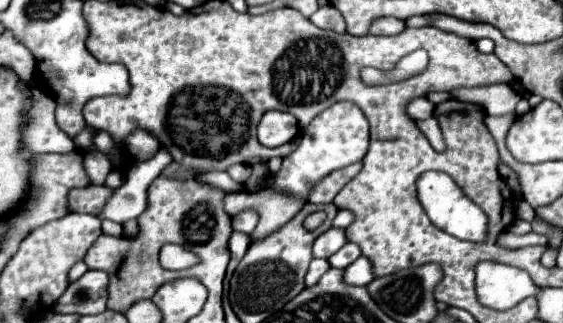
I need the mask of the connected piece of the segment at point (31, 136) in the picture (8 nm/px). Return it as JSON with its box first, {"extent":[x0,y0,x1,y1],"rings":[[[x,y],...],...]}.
{"extent":[23,88,74,154],"rings":[[[38,88],[32,89],[32,95],[35,104],[28,114],[28,126],[24,128],[23,149],[38,154],[74,152],[74,142],[62,130],[58,130],[54,122],[56,102],[53,96]]]}

